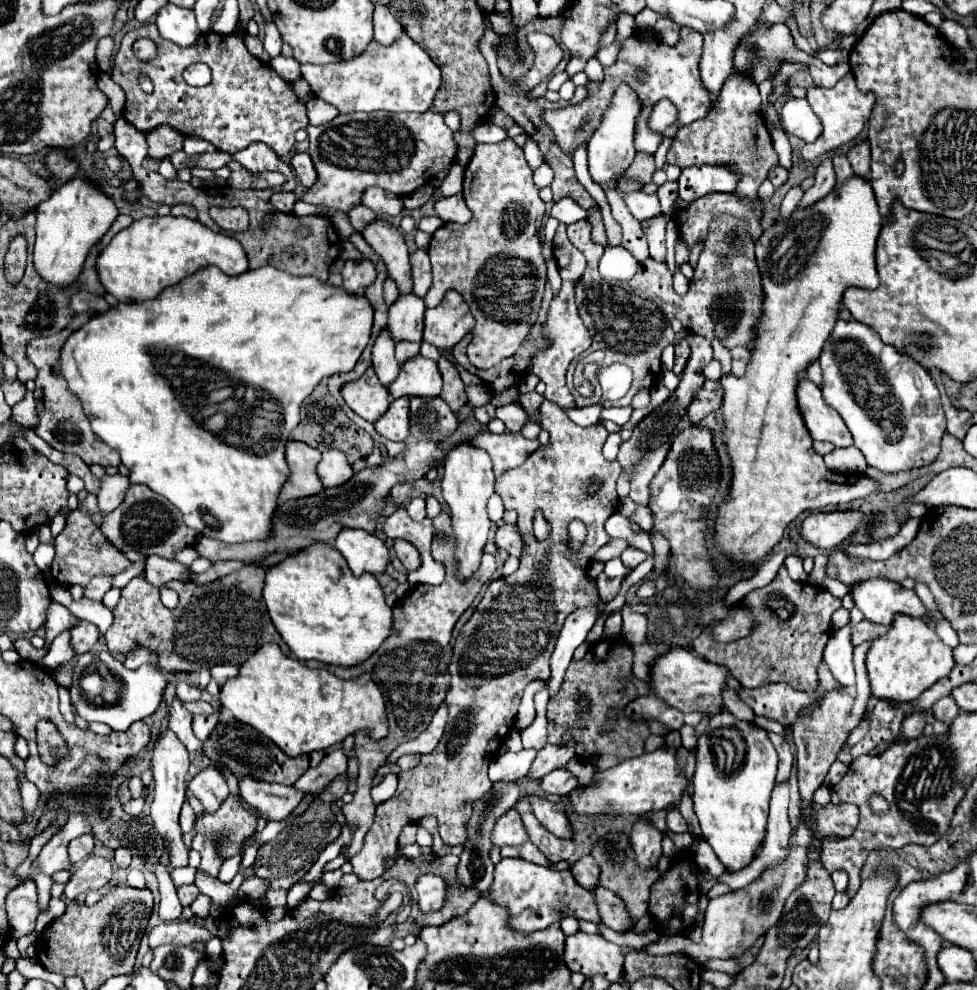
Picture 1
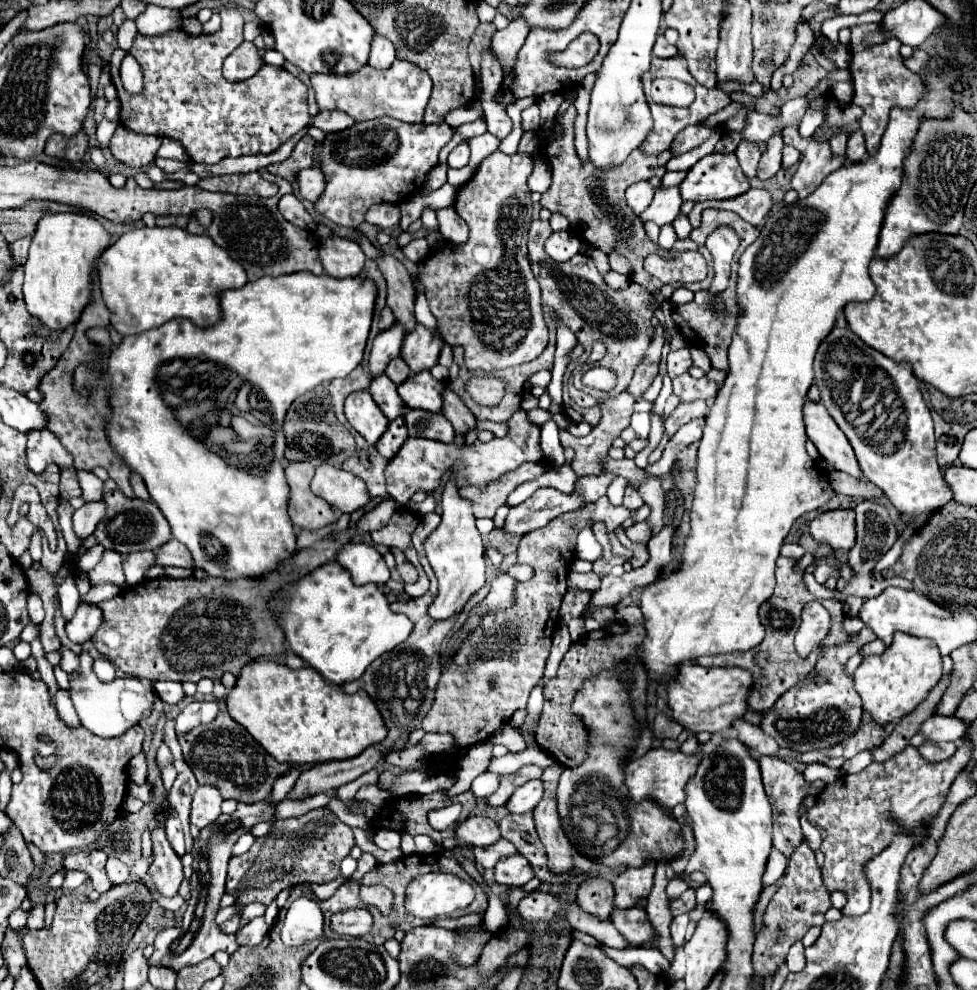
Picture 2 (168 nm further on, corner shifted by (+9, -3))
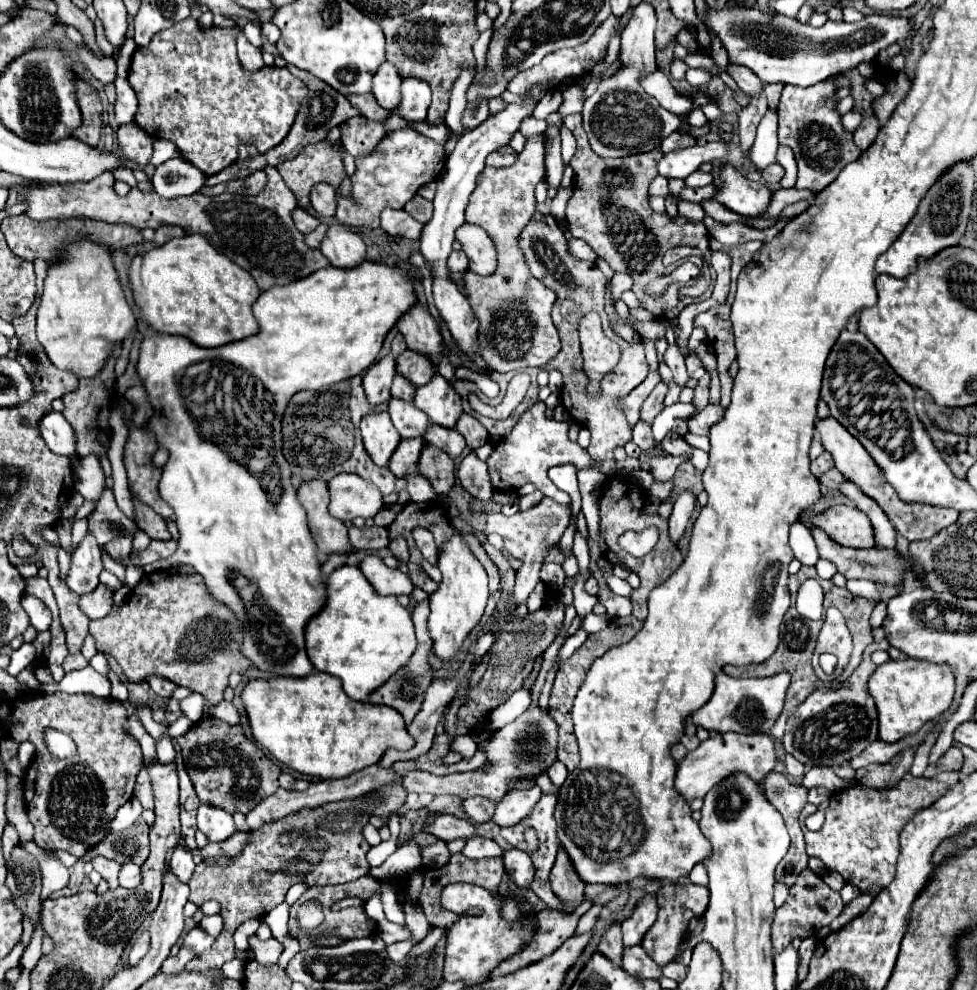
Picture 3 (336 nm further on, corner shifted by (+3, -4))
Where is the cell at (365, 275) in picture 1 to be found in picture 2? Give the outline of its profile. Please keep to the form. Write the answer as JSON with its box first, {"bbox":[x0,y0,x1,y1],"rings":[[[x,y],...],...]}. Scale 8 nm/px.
{"bbox":[319,236,365,278],"rings":[[[333,236],[321,242],[319,258],[325,272],[333,278],[359,276],[365,264],[365,254],[359,248],[359,244],[339,236]]]}

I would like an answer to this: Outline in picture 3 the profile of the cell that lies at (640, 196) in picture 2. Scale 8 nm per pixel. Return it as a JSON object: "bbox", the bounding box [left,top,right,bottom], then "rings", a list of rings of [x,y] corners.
{"bbox":[649,177,669,197],"rings":[[[655,177],[653,183],[649,185],[649,197],[667,197],[669,195],[669,187],[667,187],[667,179],[665,177]]]}

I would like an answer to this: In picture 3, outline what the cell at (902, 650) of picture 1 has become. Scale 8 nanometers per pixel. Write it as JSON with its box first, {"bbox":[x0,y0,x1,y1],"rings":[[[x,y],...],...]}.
{"bbox":[869,657,955,743],"rings":[[[909,657],[905,661],[893,661],[879,665],[869,677],[869,693],[879,713],[879,737],[887,743],[919,731],[919,727],[939,717],[953,699],[955,677],[949,665],[935,665],[931,661],[919,661]]]}

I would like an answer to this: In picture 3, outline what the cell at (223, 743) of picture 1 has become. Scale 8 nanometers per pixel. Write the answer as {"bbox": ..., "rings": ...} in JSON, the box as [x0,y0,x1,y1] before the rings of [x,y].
{"bbox":[177,719,281,815],"rings":[[[203,719],[177,741],[201,803],[217,805],[229,813],[241,811],[245,815],[257,805],[257,801],[279,789],[277,777],[281,775],[281,767],[275,765],[257,747],[257,743],[245,735],[241,725],[229,725],[221,719]]]}

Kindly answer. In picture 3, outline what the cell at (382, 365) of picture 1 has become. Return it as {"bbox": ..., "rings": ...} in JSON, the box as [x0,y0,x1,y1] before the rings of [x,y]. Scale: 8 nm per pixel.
{"bbox":[387,397,429,437],"rings":[[[391,397],[387,405],[389,405],[387,411],[391,415],[391,421],[401,437],[423,437],[429,425],[429,417],[421,409],[415,409],[413,401]]]}

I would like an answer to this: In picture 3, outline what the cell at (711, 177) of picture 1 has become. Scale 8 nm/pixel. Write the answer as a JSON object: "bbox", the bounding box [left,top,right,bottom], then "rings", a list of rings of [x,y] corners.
{"bbox":[713,163,771,217],"rings":[[[731,163],[719,167],[719,179],[721,185],[715,191],[713,201],[725,205],[727,209],[739,215],[749,215],[749,217],[759,217],[767,209],[771,199],[769,187],[749,181]]]}

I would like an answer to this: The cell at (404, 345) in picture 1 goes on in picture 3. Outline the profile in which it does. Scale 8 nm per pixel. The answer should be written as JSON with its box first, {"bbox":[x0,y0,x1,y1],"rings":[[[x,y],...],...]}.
{"bbox":[391,373,417,401],"rings":[[[397,373],[395,379],[393,379],[393,385],[391,385],[391,395],[409,401],[409,399],[413,399],[415,389],[417,389],[417,387],[411,385],[411,381],[405,381],[405,377],[403,377],[401,373]]]}

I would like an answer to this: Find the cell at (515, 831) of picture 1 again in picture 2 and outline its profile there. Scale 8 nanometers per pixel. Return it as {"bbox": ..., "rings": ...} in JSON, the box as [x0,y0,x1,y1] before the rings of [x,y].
{"bbox":[453,816,501,846],"rings":[[[469,816],[453,828],[453,834],[459,842],[469,846],[489,846],[501,838],[497,824],[481,816]]]}

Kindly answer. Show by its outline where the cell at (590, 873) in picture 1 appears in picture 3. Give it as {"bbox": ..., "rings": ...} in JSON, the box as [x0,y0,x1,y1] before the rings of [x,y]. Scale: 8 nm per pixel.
{"bbox":[599,923,623,965],"rings":[[[613,923],[605,929],[601,941],[599,941],[599,953],[621,965],[621,955],[623,955],[623,939],[621,939],[621,925]]]}

